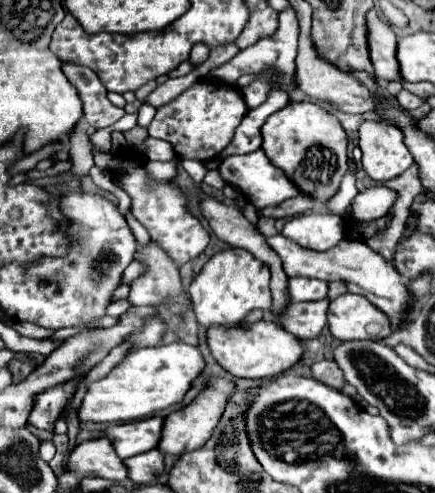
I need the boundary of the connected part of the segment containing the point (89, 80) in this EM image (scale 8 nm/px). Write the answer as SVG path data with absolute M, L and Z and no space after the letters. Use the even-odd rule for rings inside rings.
M63 62L61 68L69 82L79 90L79 98L83 102L83 120L87 124L93 128L107 128L123 118L125 110L107 100L107 88L91 68L73 62Z

